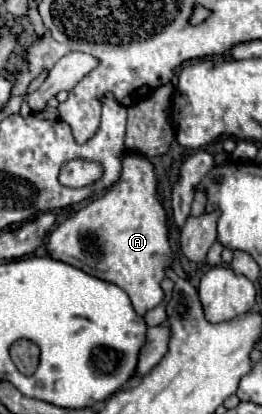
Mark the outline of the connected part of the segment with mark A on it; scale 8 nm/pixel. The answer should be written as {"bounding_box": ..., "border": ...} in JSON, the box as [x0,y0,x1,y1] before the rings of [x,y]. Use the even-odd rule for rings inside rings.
{"bounding_box":[47,154,171,316],"border":[[[125,154],[121,180],[87,208],[61,222],[47,242],[47,256],[71,264],[89,276],[111,282],[127,292],[139,316],[163,300],[161,280],[171,262],[165,210],[157,200],[157,178],[151,162],[137,154]]]}

